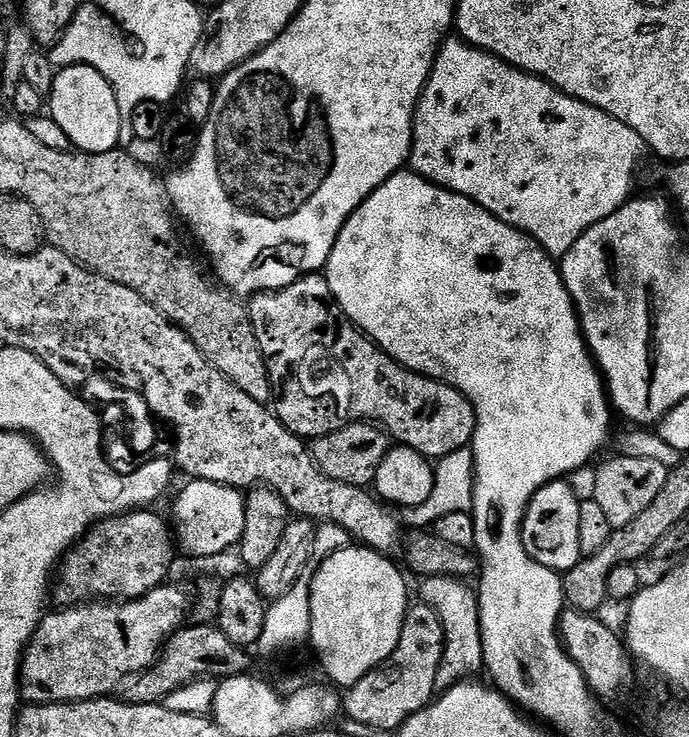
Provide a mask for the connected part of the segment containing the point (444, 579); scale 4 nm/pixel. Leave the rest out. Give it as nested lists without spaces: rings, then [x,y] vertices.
[[[451,576],[427,577],[420,592],[421,601],[435,610],[442,622],[444,634],[444,654],[435,683],[439,693],[445,693],[458,683],[471,679],[476,672],[483,671],[484,651],[481,642],[479,599],[465,585],[465,581]]]

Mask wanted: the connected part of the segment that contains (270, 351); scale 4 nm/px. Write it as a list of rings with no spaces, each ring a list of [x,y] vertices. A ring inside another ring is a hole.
[[[313,274],[310,276],[301,276],[299,280],[295,280],[290,286],[280,288],[276,292],[258,292],[255,296],[251,297],[250,303],[247,305],[247,310],[248,317],[252,319],[254,334],[258,338],[258,346],[262,350],[264,361],[268,367],[268,377],[272,383],[275,414],[280,421],[284,423],[284,427],[290,429],[296,436],[301,438],[315,438],[330,434],[334,430],[344,428],[348,424],[371,422],[383,428],[397,445],[412,448],[418,454],[429,458],[441,458],[471,445],[472,439],[474,438],[474,430],[476,429],[474,406],[470,406],[468,399],[466,399],[457,388],[451,388],[449,384],[444,384],[441,380],[431,380],[428,376],[419,376],[417,372],[412,372],[408,368],[402,367],[397,360],[390,359],[386,353],[380,351],[380,349],[348,319],[346,313],[340,309],[340,303],[336,301],[328,285],[327,275]]]

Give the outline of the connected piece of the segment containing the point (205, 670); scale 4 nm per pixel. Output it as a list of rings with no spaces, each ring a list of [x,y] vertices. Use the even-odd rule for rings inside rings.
[[[215,623],[192,624],[174,633],[160,651],[160,659],[139,676],[131,677],[123,685],[123,699],[130,704],[164,704],[170,694],[182,690],[195,680],[219,682],[231,676],[242,676],[252,664],[249,649],[230,642]]]

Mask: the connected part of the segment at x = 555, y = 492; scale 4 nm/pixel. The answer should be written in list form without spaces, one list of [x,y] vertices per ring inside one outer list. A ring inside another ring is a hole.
[[[567,479],[552,480],[529,502],[524,515],[524,545],[542,566],[558,573],[569,572],[582,559],[578,550],[578,510],[581,497],[576,496]]]

